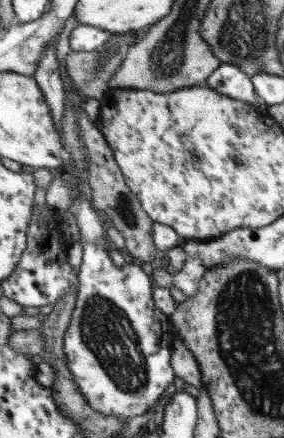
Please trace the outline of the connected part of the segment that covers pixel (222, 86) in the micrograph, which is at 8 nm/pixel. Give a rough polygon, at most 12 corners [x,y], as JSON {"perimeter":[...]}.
{"perimeter":[[221,63],[204,85],[231,99],[266,110],[248,76]]}

